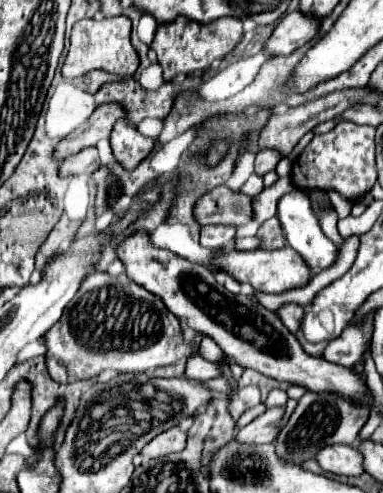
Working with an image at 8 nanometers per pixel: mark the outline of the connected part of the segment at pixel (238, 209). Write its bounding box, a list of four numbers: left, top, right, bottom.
[195,185,253,227]

